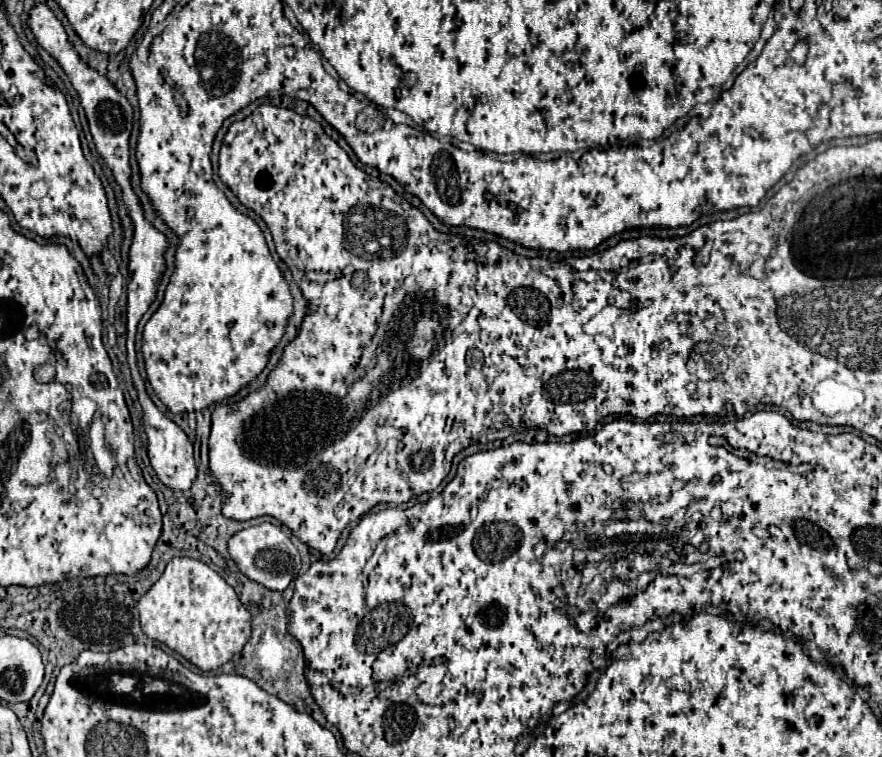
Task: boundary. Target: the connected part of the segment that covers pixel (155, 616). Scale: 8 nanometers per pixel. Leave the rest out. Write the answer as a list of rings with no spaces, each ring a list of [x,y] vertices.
[[[188,556],[168,562],[160,580],[138,600],[142,632],[166,644],[204,672],[218,670],[232,660],[250,638],[250,612],[238,594],[210,566]]]

